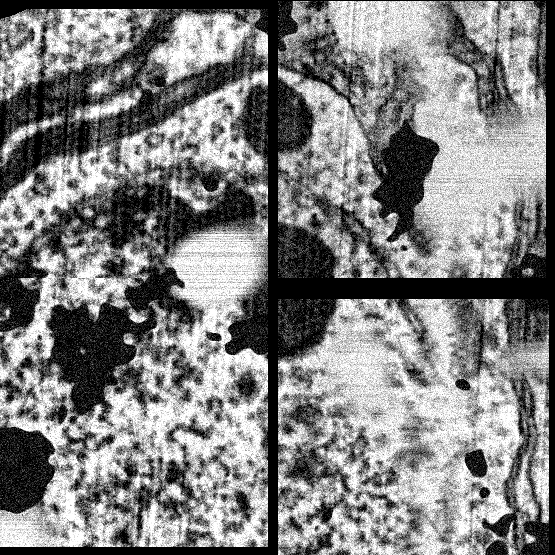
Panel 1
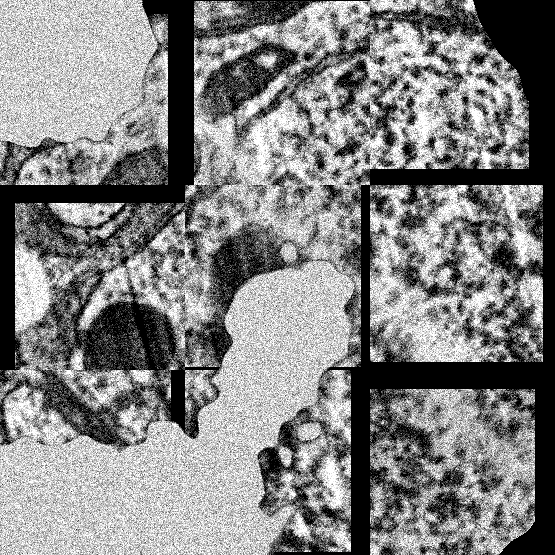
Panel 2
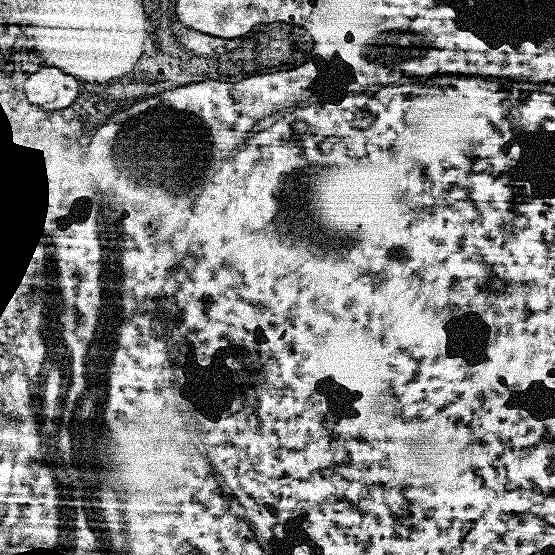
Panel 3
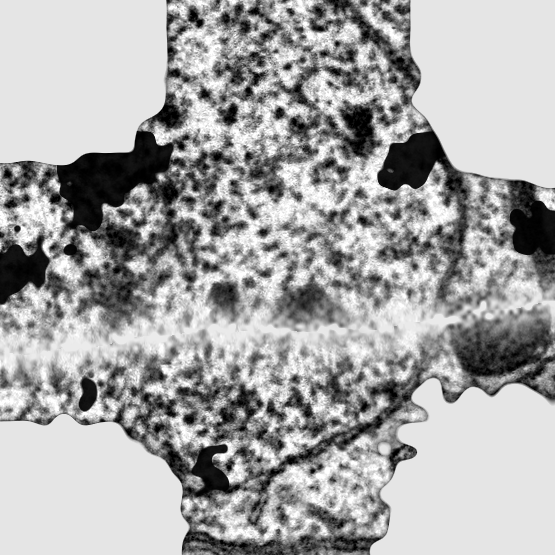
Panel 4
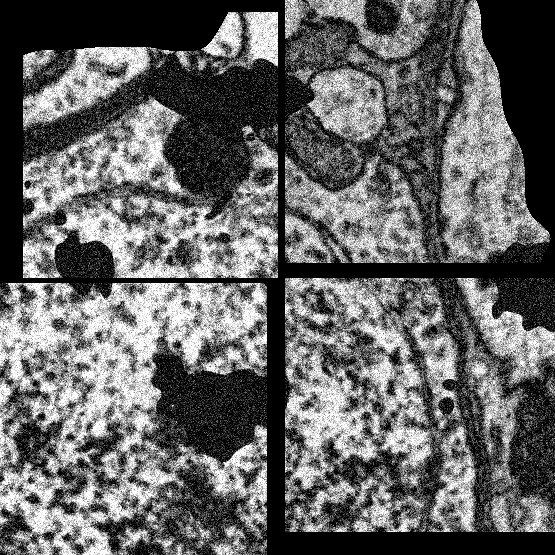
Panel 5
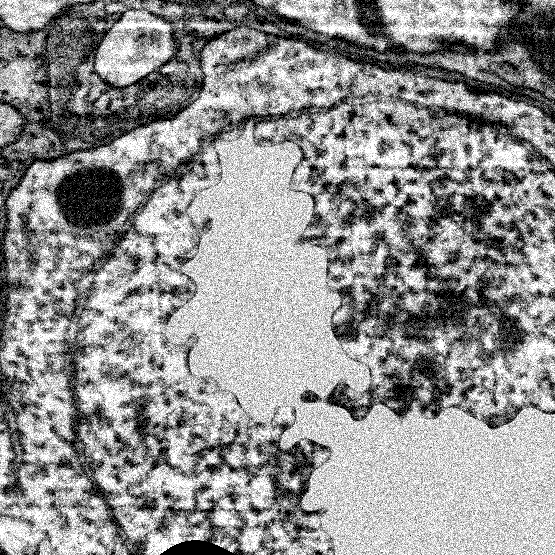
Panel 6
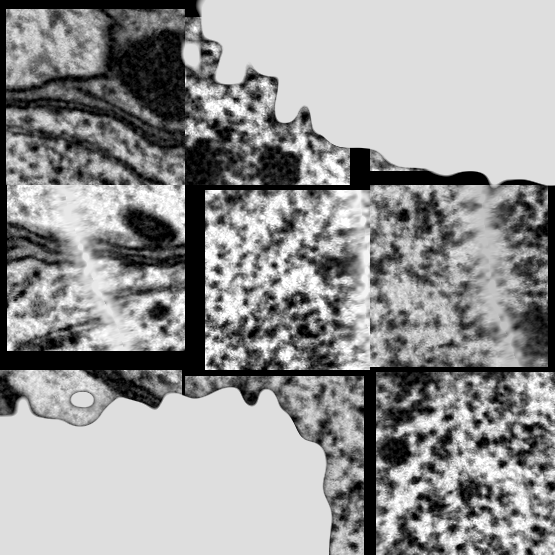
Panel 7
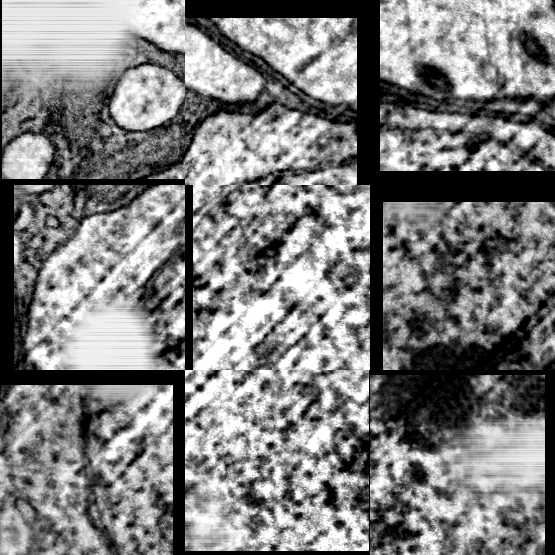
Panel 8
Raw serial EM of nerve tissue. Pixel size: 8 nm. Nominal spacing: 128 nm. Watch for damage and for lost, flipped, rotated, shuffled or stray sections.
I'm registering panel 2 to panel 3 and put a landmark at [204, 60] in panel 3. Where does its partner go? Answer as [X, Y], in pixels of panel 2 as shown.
[104, 253]

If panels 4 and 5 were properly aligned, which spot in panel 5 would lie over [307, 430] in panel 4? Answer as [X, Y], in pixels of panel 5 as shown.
[336, 284]

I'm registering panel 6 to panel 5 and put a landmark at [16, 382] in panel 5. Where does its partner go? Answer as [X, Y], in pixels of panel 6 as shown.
[230, 441]

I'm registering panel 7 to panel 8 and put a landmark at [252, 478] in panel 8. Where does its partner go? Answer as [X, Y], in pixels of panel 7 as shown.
[239, 316]

